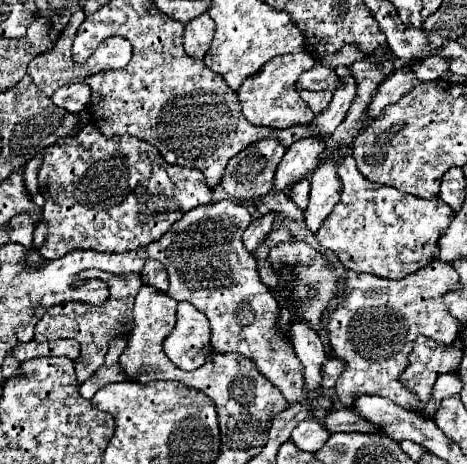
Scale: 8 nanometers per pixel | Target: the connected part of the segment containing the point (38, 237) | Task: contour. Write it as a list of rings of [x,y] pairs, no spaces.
[[[41,220],[33,232],[33,248],[38,250],[44,244],[45,238],[47,238],[47,222]]]

